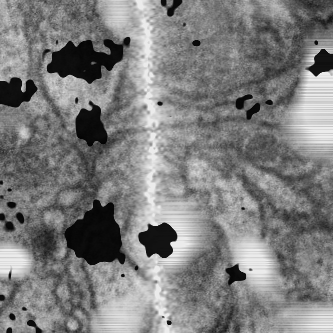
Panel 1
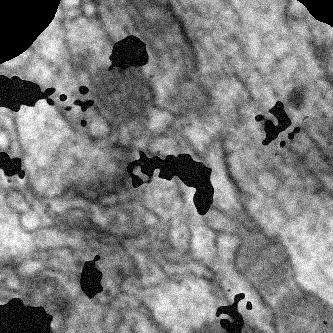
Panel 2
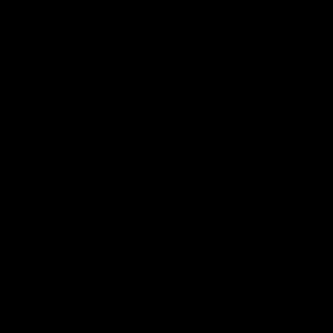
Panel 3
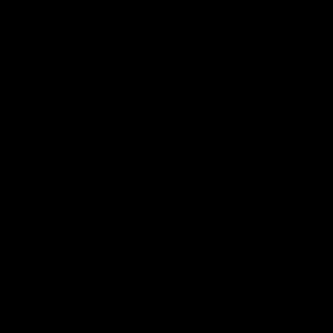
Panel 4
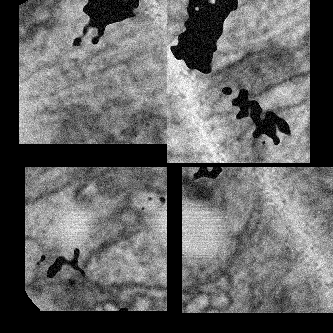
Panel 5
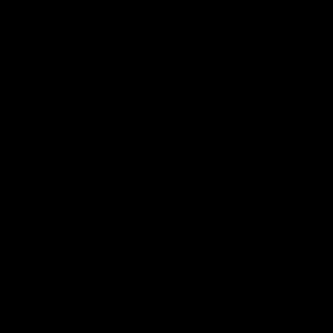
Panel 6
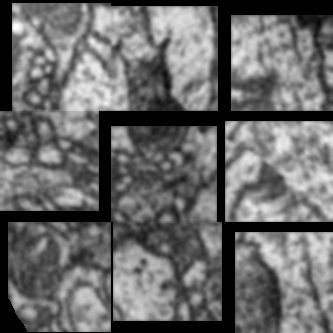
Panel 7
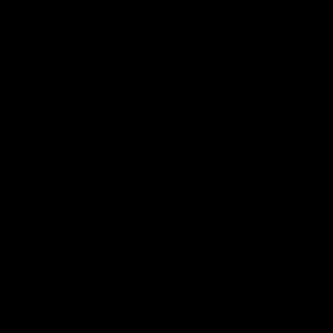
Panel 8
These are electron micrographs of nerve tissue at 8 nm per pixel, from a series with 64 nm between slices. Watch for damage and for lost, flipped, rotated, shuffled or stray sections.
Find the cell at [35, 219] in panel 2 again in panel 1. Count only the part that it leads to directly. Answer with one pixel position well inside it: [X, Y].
[53, 220]

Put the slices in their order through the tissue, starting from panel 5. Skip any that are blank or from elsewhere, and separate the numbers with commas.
5, 2, 7, 1

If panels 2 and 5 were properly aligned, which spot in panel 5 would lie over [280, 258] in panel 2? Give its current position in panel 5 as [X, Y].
[267, 50]

